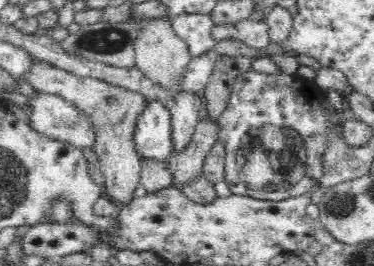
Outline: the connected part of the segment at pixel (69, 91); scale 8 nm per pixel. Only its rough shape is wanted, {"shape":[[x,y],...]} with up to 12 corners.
{"shape":[[49,63],[26,79],[90,116],[105,194],[131,202],[144,160],[133,143],[147,99]]}

